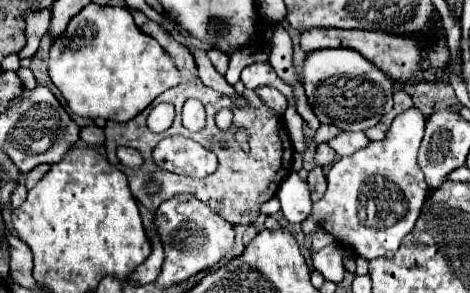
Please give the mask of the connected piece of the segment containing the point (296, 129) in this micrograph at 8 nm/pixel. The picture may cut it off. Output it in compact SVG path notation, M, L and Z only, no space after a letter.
M288 107L286 113L284 113L284 125L286 125L286 129L288 129L288 135L290 135L290 139L292 139L294 149L296 149L298 153L304 153L304 151L308 149L306 139L304 139L304 133L302 133L304 119L302 119L298 113L294 113L294 109Z

